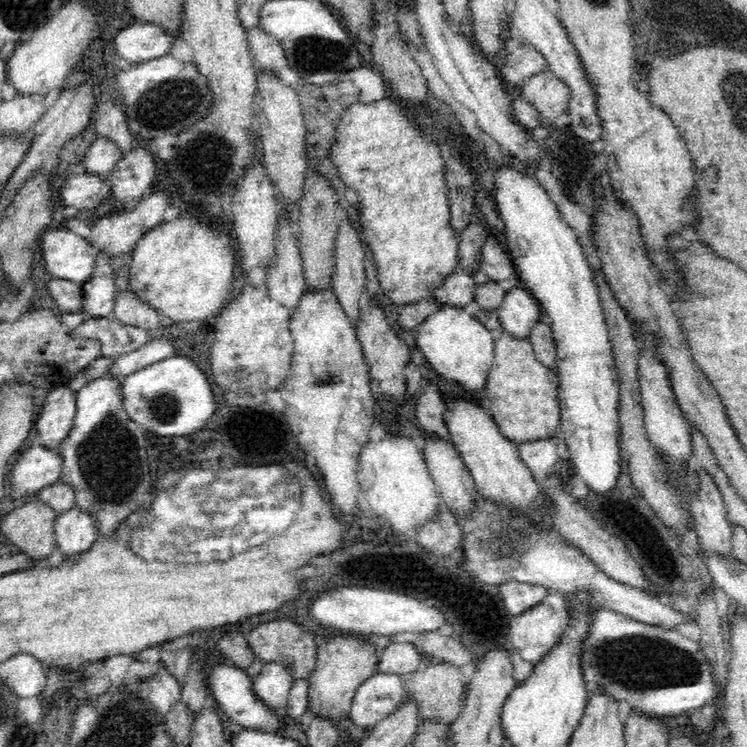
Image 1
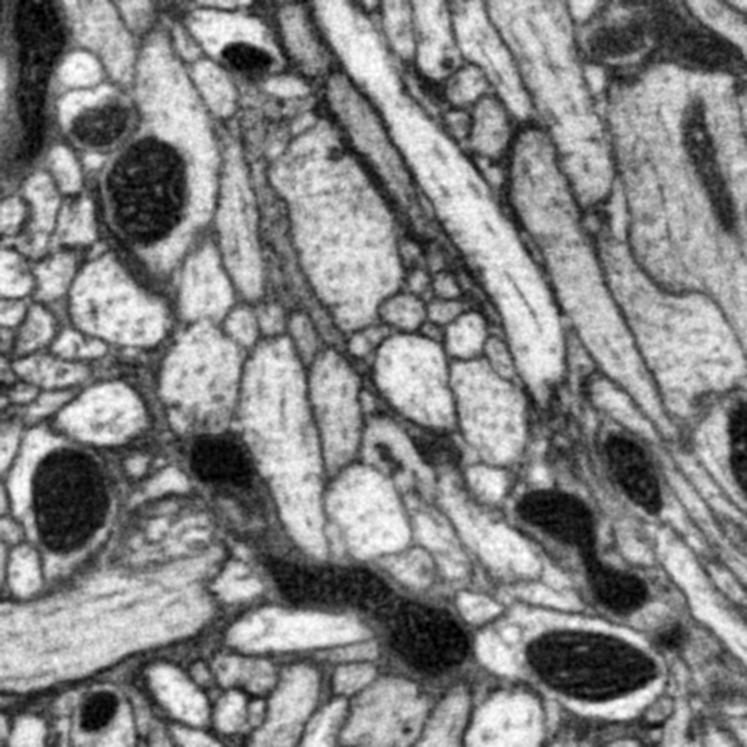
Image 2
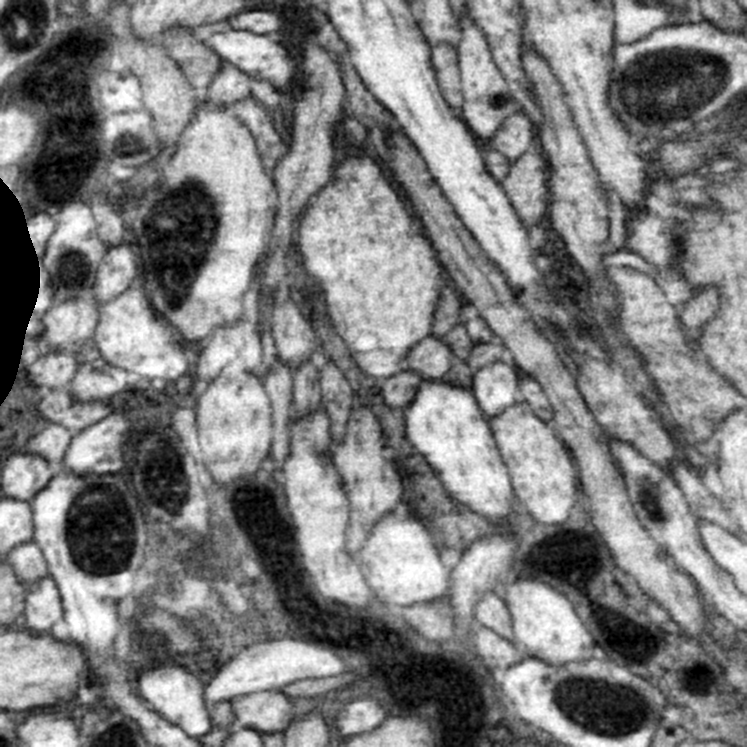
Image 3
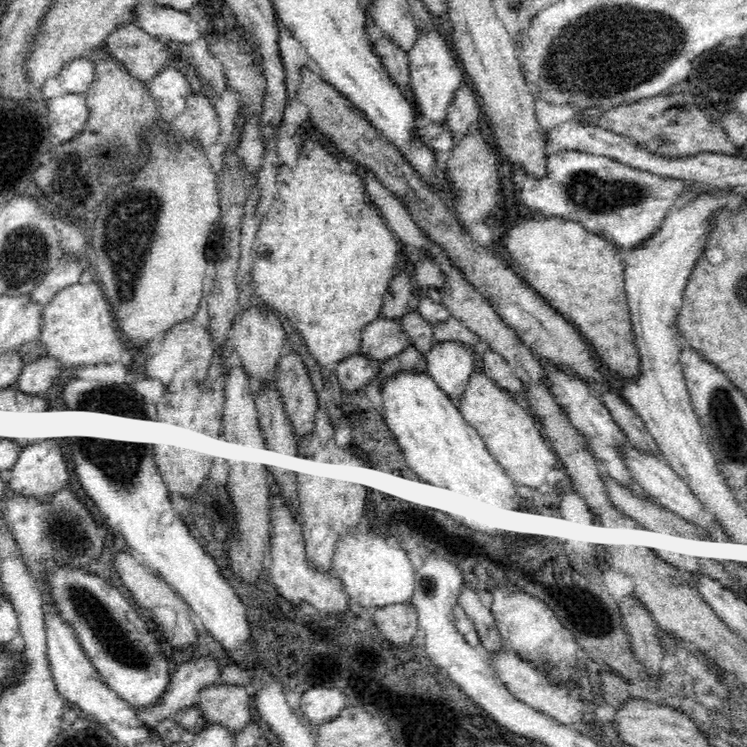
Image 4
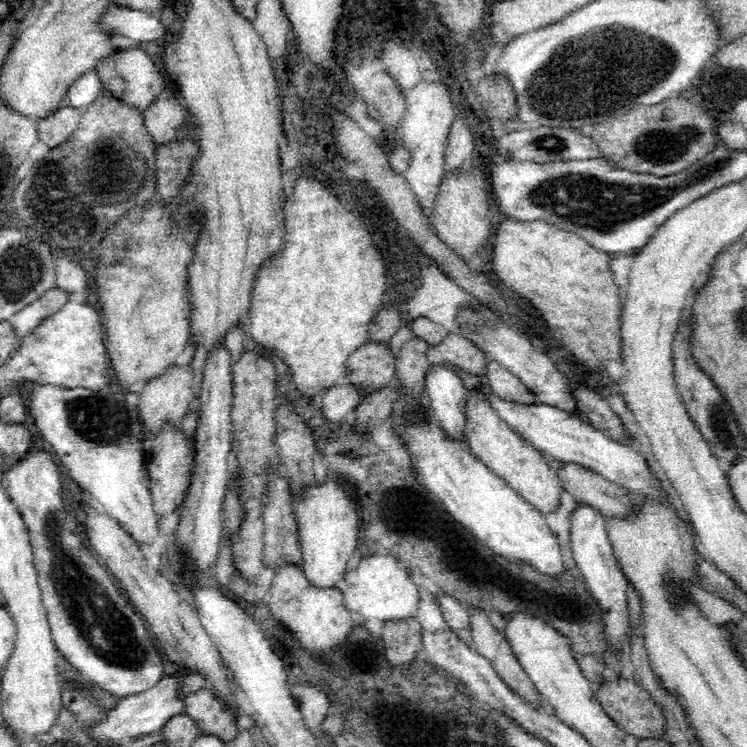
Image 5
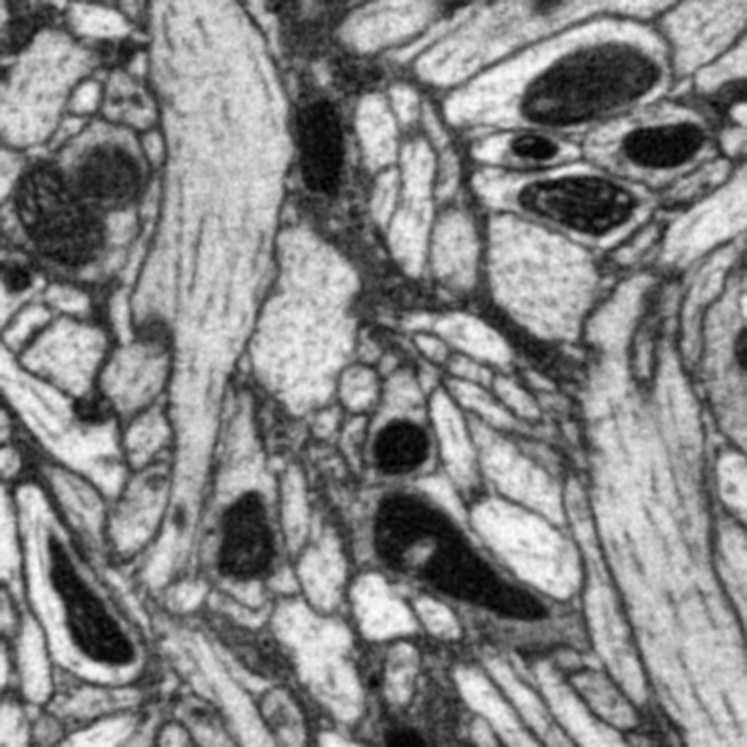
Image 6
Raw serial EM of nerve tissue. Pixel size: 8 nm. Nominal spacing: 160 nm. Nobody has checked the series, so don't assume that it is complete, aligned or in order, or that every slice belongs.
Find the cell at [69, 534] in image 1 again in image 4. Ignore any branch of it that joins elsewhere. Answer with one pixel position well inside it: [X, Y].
[3, 624]

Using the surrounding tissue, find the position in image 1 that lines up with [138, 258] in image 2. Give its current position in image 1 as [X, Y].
[184, 245]

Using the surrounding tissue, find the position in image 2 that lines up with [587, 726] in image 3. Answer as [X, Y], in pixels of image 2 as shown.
[563, 689]

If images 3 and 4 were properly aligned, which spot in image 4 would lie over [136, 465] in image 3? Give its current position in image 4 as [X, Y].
[99, 459]

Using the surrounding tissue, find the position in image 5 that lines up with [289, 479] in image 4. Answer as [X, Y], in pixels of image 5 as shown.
[290, 474]

